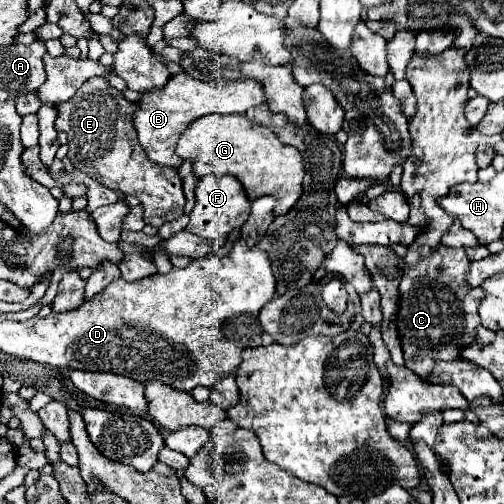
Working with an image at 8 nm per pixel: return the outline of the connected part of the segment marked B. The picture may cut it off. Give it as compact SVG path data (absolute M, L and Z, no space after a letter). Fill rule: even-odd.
M186 73L172 75L166 87L162 89L150 89L144 91L142 97L136 101L134 109L134 127L138 131L138 141L144 147L146 155L156 163L164 167L174 167L178 169L182 165L182 159L174 153L176 141L184 127L194 121L196 117L210 115L210 113L222 113L222 115L232 115L232 113L246 113L250 107L266 103L264 89L258 81L198 81L192 79Z

